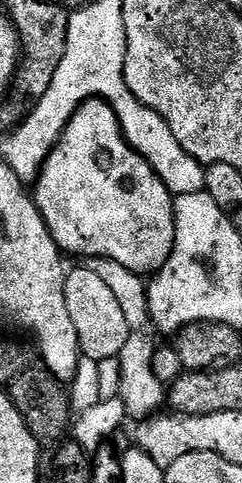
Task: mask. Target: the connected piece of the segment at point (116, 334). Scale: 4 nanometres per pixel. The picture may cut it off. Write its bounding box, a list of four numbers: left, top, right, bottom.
[65,266,129,362]

